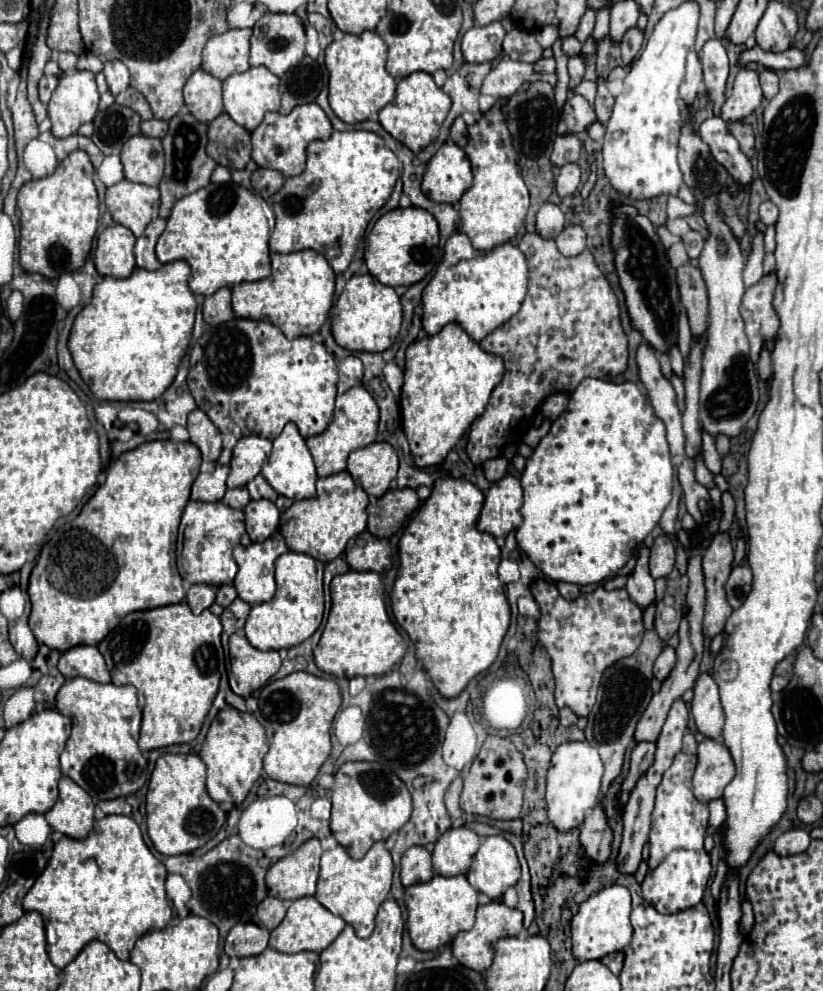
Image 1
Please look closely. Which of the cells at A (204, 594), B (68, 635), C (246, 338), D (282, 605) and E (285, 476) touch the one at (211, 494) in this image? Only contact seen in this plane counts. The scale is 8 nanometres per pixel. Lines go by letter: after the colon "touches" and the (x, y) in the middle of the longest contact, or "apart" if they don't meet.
A: apart
B: touches (192, 485)
C: apart
D: apart
E: apart

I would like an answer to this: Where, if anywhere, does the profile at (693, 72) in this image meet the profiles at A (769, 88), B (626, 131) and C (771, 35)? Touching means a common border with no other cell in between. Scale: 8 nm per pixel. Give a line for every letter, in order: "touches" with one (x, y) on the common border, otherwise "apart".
A: apart
B: touches (683, 76)
C: apart

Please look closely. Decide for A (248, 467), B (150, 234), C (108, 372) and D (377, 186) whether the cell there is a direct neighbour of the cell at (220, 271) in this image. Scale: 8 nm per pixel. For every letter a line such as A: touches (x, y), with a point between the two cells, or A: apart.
A: apart
B: touches (156, 243)
C: touches (190, 270)
D: touches (274, 227)

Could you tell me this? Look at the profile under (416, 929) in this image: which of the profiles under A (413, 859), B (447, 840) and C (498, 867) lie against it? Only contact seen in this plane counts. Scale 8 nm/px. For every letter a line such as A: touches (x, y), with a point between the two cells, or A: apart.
A: touches (420, 882)
B: touches (449, 876)
C: touches (470, 883)

